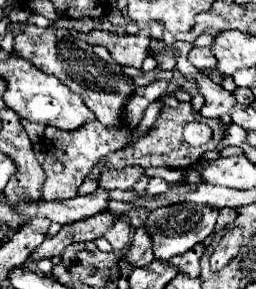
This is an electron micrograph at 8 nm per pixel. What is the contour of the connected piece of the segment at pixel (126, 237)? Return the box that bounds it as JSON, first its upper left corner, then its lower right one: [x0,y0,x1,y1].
[104,220,130,252]

